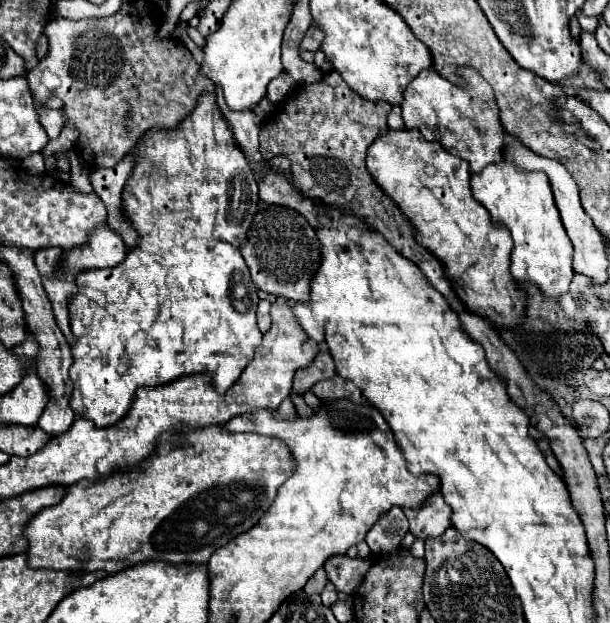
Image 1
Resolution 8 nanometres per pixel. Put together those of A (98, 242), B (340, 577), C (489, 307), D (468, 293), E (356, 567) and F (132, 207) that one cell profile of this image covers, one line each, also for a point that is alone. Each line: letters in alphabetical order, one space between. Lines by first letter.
A
B E
C D
F

